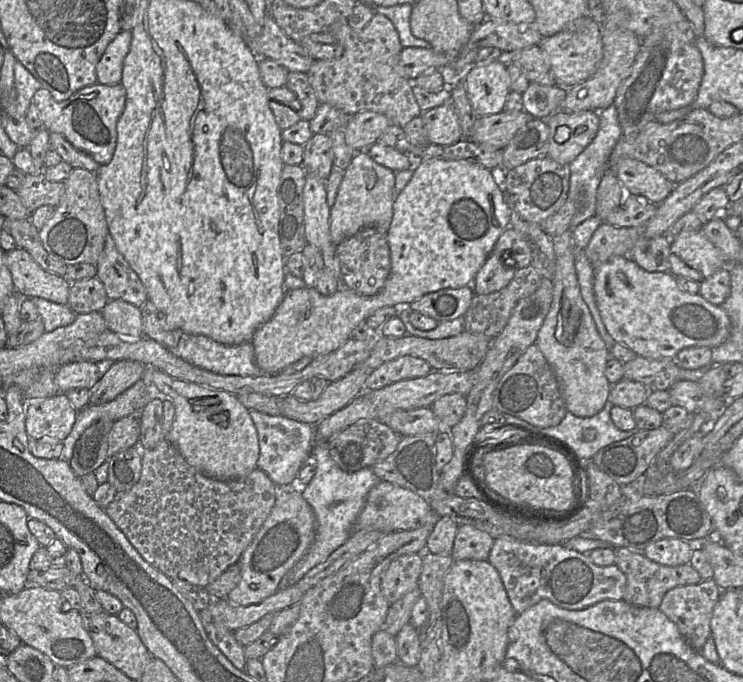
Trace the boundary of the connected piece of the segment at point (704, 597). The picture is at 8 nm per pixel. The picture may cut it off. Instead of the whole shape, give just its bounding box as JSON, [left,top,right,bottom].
[658,579,722,652]

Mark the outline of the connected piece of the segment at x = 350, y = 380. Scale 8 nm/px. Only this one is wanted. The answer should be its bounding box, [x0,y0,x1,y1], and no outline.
[281,366,374,426]

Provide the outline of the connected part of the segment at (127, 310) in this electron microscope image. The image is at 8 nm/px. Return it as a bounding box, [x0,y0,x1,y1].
[100,300,143,337]

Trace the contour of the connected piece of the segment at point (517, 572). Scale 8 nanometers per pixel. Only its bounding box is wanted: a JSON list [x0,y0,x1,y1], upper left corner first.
[488,538,626,614]

